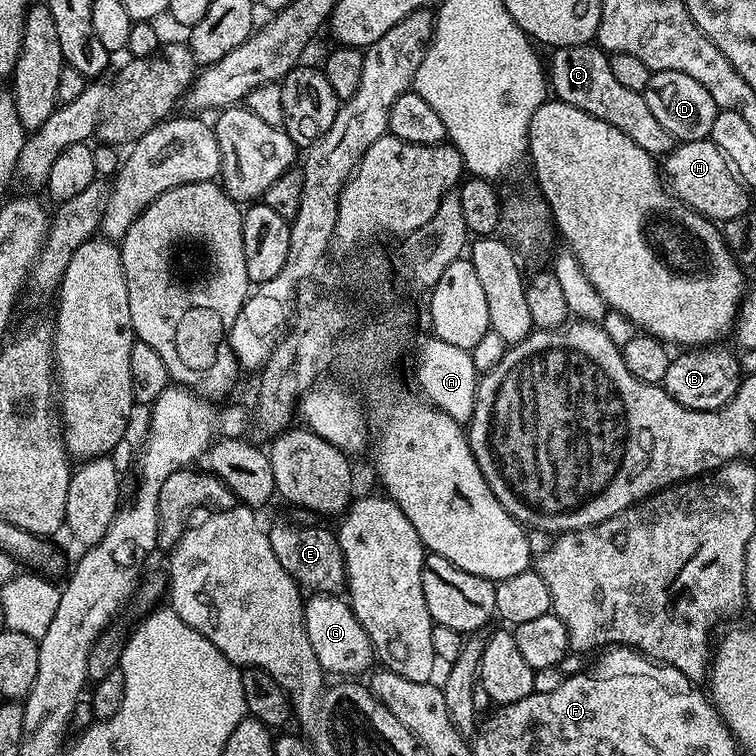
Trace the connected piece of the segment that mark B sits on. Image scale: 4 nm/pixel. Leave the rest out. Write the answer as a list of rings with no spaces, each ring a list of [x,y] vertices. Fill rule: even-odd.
[[[701,346],[672,356],[670,370],[662,385],[682,406],[699,412],[717,412],[727,407],[739,394],[742,371],[736,356],[724,346]]]

